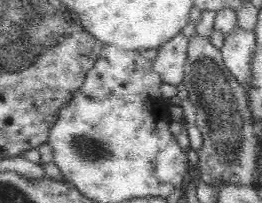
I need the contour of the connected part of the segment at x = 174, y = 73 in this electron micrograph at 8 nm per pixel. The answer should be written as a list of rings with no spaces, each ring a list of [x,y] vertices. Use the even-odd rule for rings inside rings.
[[[182,32],[158,47],[157,57],[153,61],[154,71],[162,82],[176,86],[185,79],[189,40]]]

